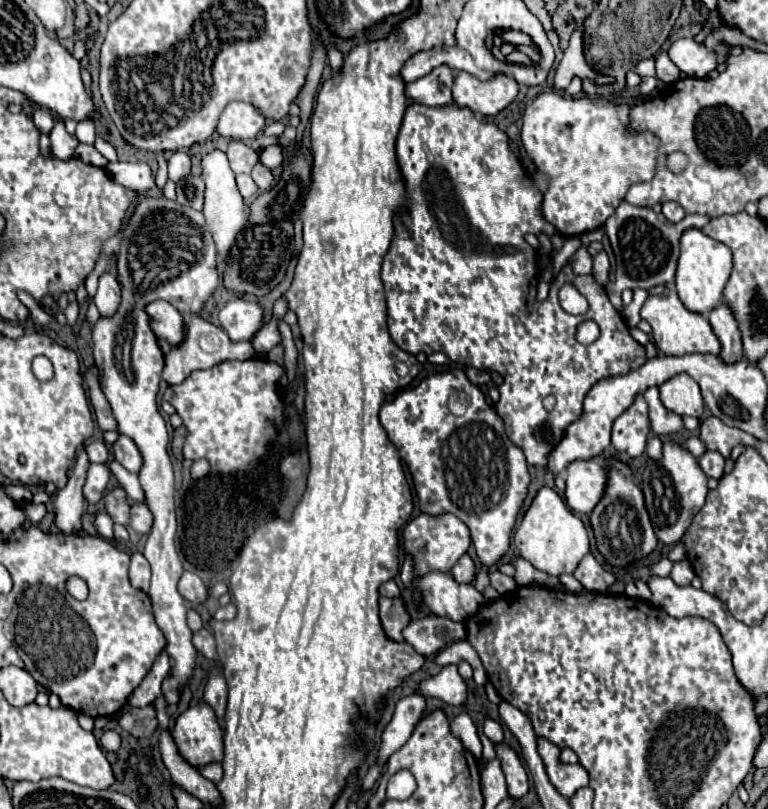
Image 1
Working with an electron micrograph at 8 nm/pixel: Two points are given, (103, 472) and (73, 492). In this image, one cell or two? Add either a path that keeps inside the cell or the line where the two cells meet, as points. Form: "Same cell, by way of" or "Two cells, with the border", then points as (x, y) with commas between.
Two cells, with the border (86, 503), (85, 497), (83, 496), (83, 486), (85, 485), (86, 473), (89, 469), (90, 463)

